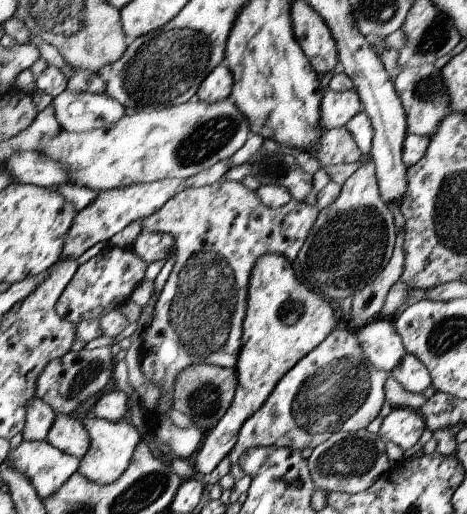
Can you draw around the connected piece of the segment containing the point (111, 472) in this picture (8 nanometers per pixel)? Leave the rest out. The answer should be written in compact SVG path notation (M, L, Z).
M130 410L126 418L118 420L118 422L112 422L105 419L97 418L93 413L88 414L83 420L84 428L88 430L90 436L90 450L86 452L86 456L81 459L80 468L77 472L80 472L82 476L86 476L88 480L96 482L102 486L108 486L112 484L114 480L118 480L126 468L130 466L130 460L134 456L134 450L140 442L141 434L139 434L137 428L132 426L130 422Z

